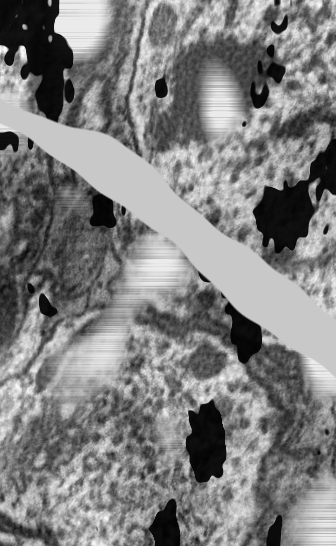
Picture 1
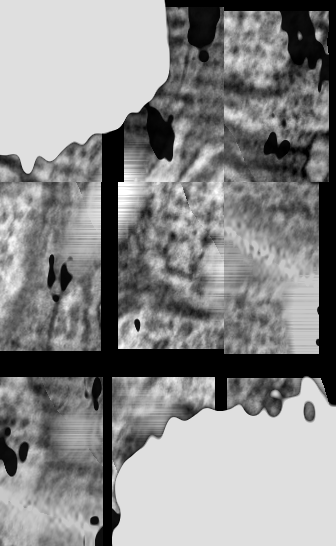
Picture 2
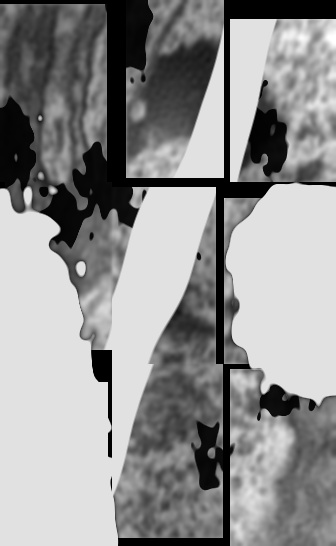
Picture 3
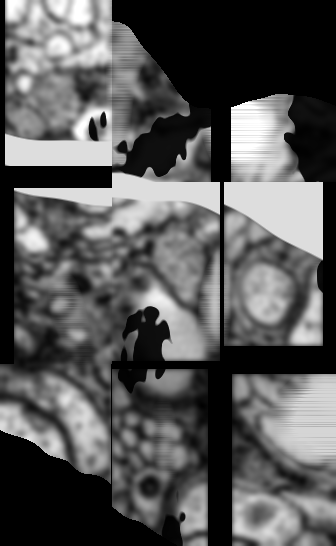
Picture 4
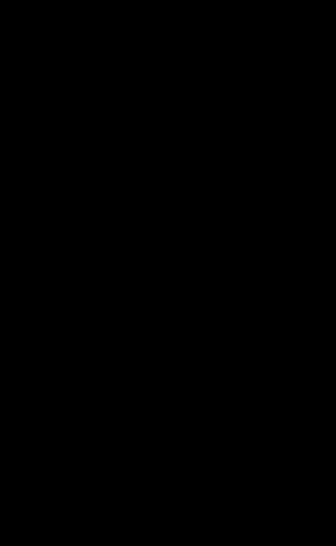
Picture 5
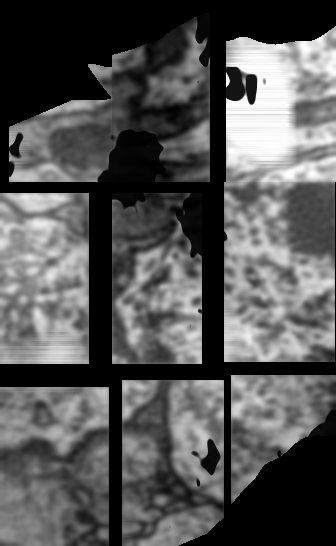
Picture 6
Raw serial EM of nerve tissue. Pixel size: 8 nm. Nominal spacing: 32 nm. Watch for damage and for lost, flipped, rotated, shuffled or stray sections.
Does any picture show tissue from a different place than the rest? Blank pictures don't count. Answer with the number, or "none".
4

